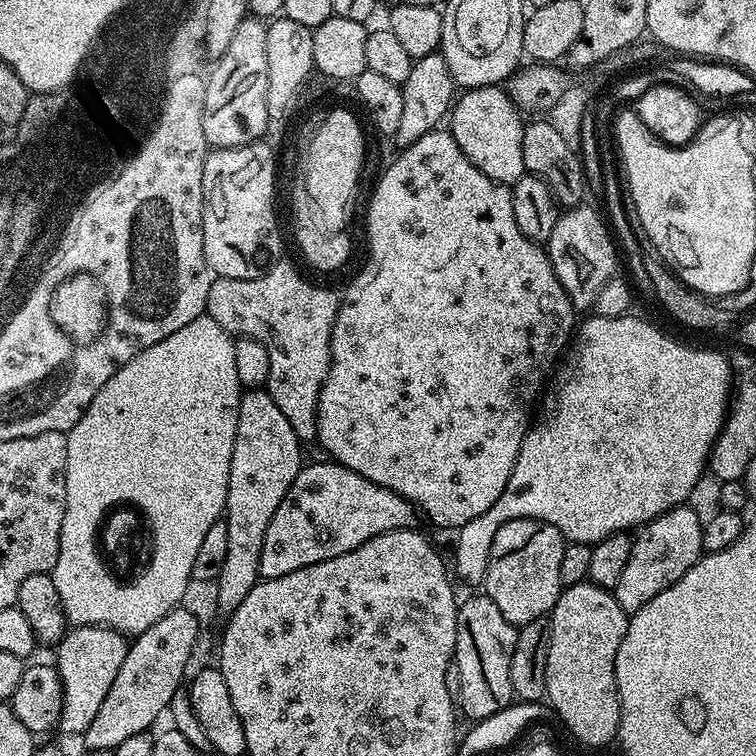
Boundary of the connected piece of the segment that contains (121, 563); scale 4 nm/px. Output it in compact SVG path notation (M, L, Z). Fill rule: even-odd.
M112 500L112 504L104 504L104 512L96 516L96 528L92 528L92 552L96 552L96 564L104 568L104 576L115 578L119 588L144 584L144 576L156 564L156 524L152 524L148 508L140 500Z

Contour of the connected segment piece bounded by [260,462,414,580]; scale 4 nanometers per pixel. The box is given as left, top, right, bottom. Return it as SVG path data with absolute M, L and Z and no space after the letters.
M335 462L301 467L298 478L286 490L286 498L278 502L266 538L262 542L260 574L265 580L282 578L302 566L326 562L346 554L372 536L413 523L413 505L398 494L362 478L349 468Z

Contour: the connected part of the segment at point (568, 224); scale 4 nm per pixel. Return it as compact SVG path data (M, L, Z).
M569 207L561 211L557 215L554 230L550 230L550 238L546 242L550 266L558 282L562 282L562 290L566 290L573 308L577 310L591 309L595 305L598 290L602 290L607 280L617 275L617 241L605 217L599 211L596 213L594 209L584 207Z

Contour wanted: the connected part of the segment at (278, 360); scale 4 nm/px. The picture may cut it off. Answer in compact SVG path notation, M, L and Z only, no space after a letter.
M273 263L258 278L243 280L242 278L213 279L208 295L206 314L222 326L222 330L232 333L236 338L257 340L266 346L266 354L270 354L270 378L266 391L282 415L294 426L294 434L302 442L316 440L316 403L328 373L328 364L332 361L332 327L336 321L336 311L340 308L341 297L336 296L328 288L319 288L311 284L304 276L299 276L288 264Z

